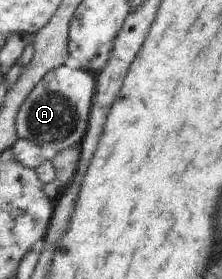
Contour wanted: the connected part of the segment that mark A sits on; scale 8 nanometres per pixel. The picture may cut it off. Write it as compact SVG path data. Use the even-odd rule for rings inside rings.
M65 65L45 74L21 105L16 118L18 136L39 144L49 160L60 151L80 147L86 138L97 88L96 75L87 69L73 69Z

